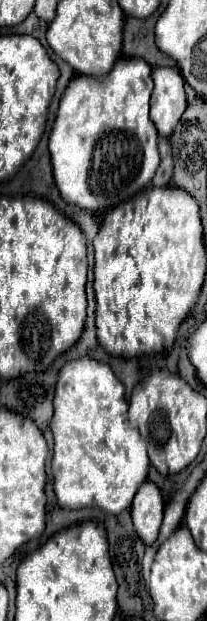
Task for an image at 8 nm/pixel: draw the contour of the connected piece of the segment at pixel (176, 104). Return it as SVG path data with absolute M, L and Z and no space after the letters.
M155 68L155 88L151 94L151 120L159 130L159 136L169 138L179 124L187 102L183 90L183 76L177 68Z

